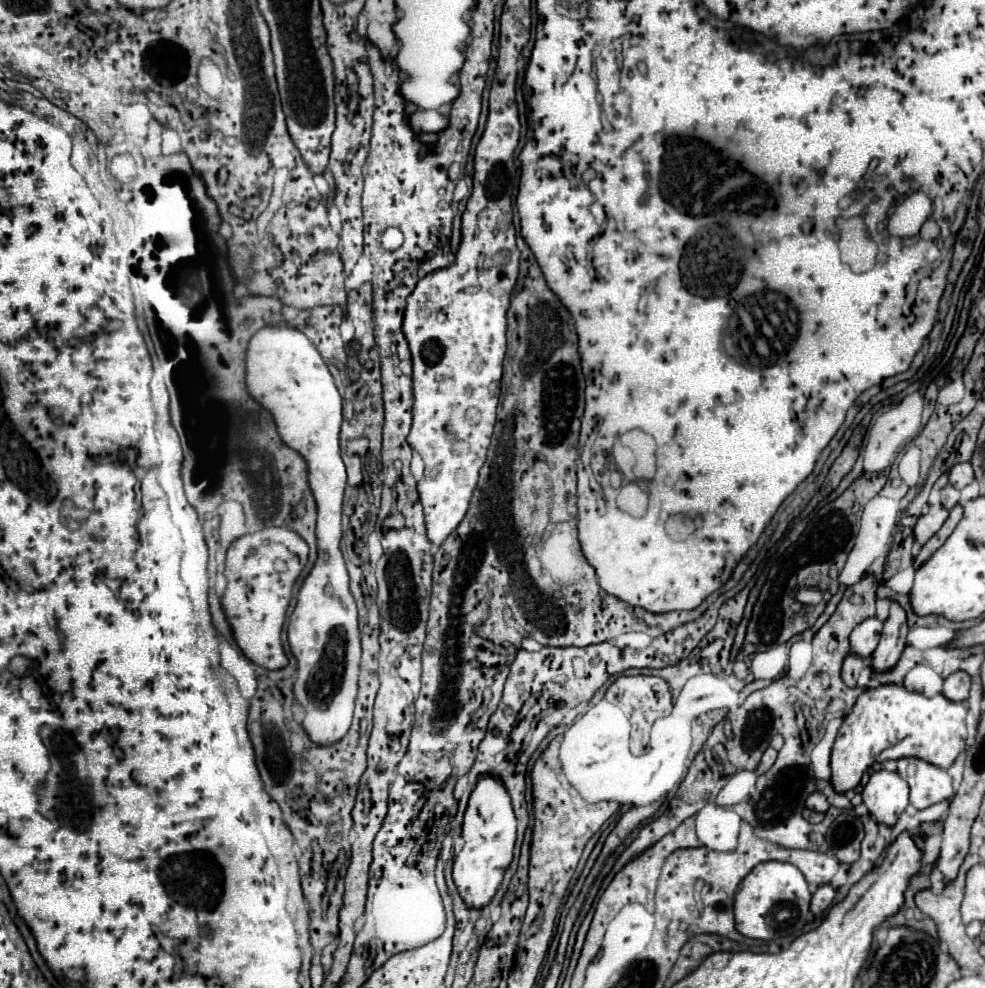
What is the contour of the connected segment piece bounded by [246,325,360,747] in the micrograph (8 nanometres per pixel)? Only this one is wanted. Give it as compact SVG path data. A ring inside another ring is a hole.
M288 325L264 327L250 339L248 355L246 355L246 385L248 385L250 397L260 405L264 405L266 411L272 413L280 439L290 449L298 451L304 457L304 461L308 461L308 483L318 505L316 537L318 537L320 557L298 591L298 603L290 615L290 625L288 625L288 643L290 643L292 655L298 661L294 697L306 711L306 717L302 721L304 731L316 745L328 747L340 741L350 729L354 699L358 693L358 667L360 667L358 613L356 613L354 597L348 589L348 571L340 551L342 497L346 487L346 469L338 447L338 435L340 435L340 423L342 423L342 397L318 349L310 343L310 339L304 333Z

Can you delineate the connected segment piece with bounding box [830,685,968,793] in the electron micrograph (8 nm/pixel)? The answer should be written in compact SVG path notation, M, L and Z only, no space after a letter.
M882 685L882 687L876 687L876 689L866 689L860 697L858 697L858 701L856 701L856 705L852 707L852 711L844 717L844 723L842 723L842 727L840 727L840 731L838 731L838 737L836 737L836 741L834 741L834 749L832 749L832 761L830 761L830 767L832 767L832 787L838 791L838 793L846 793L846 791L850 791L850 789L854 789L858 783L860 783L860 777L862 777L862 773L874 763L874 757L878 757L877 761L882 762L885 760L898 760L898 759L882 759L880 755L884 753L884 749L888 749L888 747L894 747L892 745L896 745L898 741L904 741L906 737L914 737L916 741L920 741L926 749L928 749L928 755L926 755L926 761L930 761L930 763L934 763L936 767L940 767L940 769L948 769L954 761L956 761L956 757L964 751L964 747L966 747L966 707L964 707L964 703L952 703L952 701L948 701L944 695L936 695L936 697L924 697L924 695L920 695L920 693L914 693L914 691L908 691L904 688L903 685Z

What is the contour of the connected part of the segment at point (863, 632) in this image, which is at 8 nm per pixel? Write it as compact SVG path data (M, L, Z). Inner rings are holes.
M876 617L862 621L850 635L850 651L862 659L868 659L880 639L882 633L882 621L878 621Z

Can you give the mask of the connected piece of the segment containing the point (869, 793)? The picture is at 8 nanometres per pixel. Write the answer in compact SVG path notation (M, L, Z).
M880 769L870 775L868 785L862 789L862 797L876 821L892 827L908 805L908 783L898 773Z

